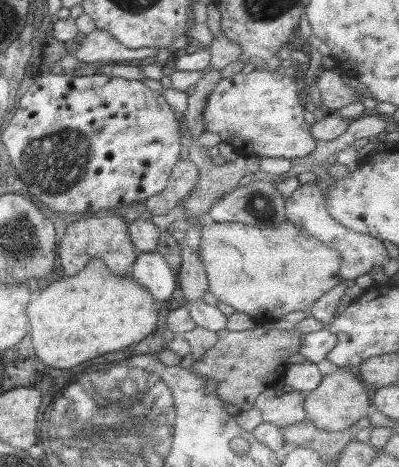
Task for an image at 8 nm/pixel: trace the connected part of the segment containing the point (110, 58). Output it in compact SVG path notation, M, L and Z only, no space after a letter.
M94 28L86 34L71 59L75 64L85 65L93 61L106 64L126 64L130 61L156 55L157 50L151 47L130 49L114 41L105 31Z

